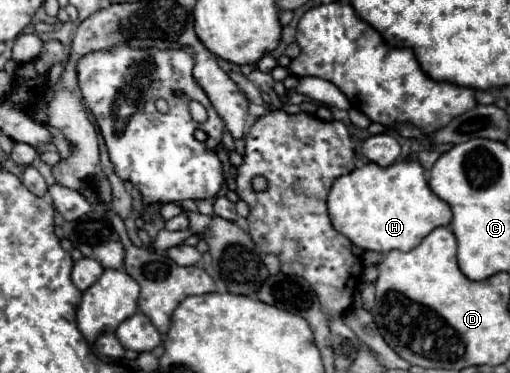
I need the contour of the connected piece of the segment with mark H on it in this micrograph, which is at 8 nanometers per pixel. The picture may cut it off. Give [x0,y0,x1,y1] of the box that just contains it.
[328,161,452,253]

